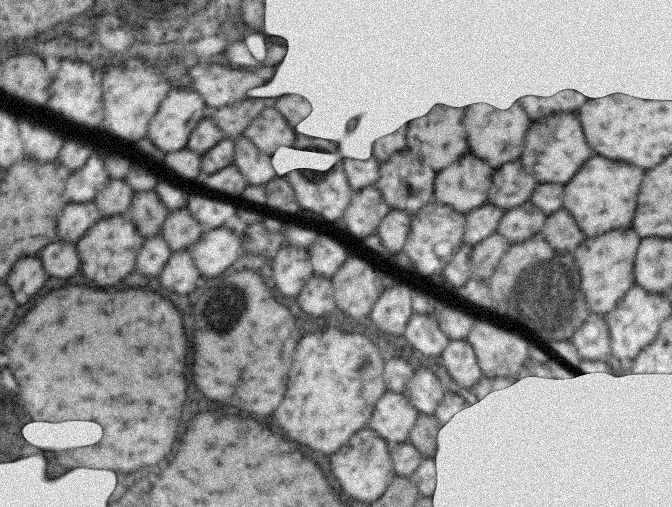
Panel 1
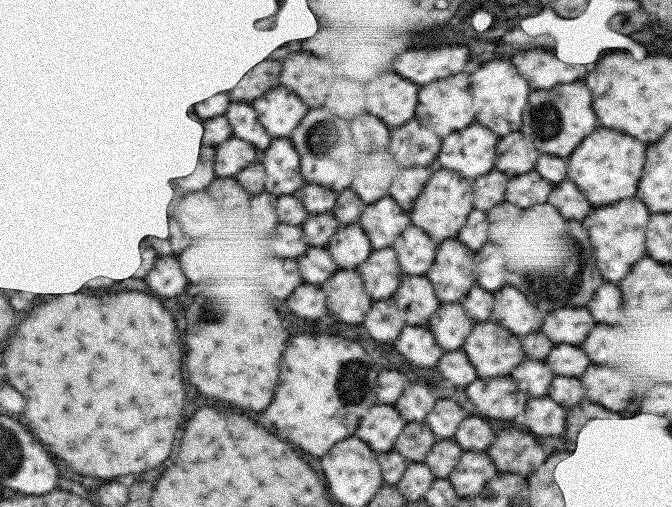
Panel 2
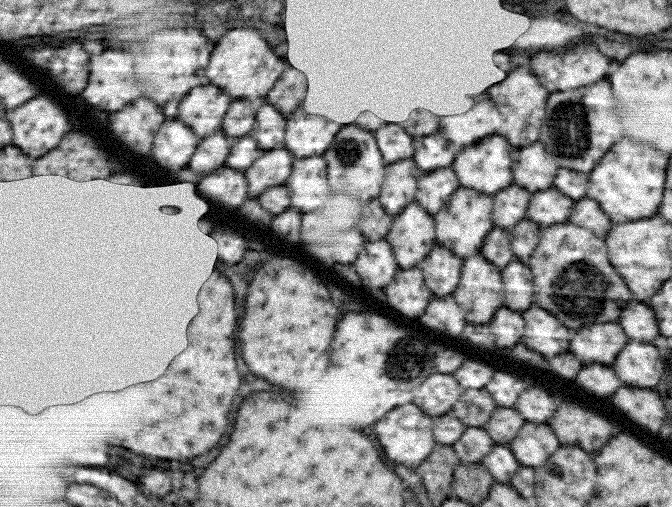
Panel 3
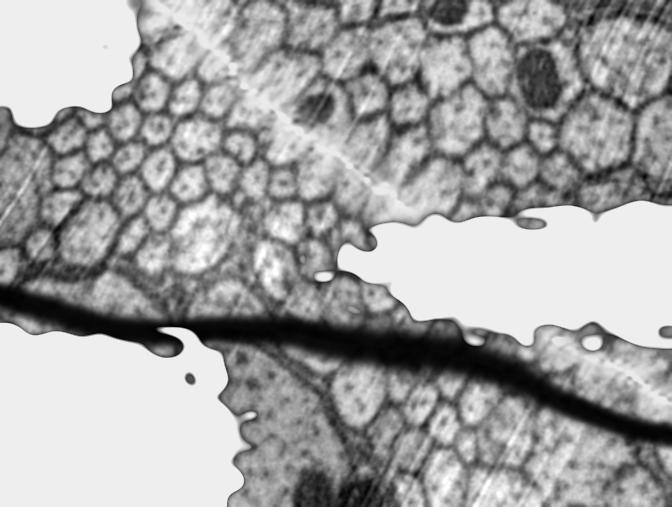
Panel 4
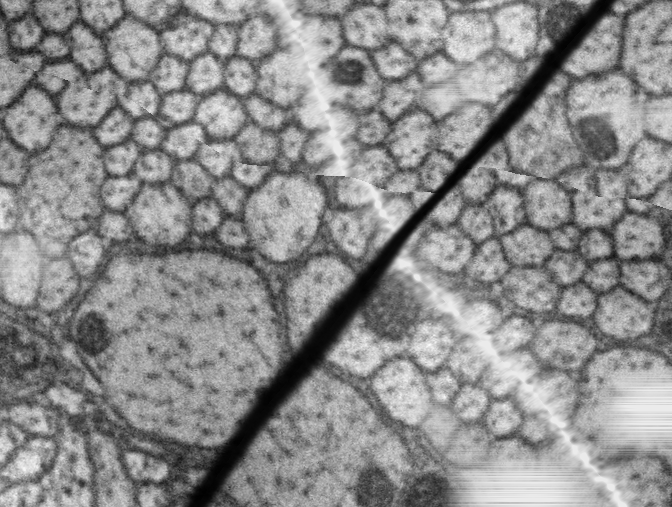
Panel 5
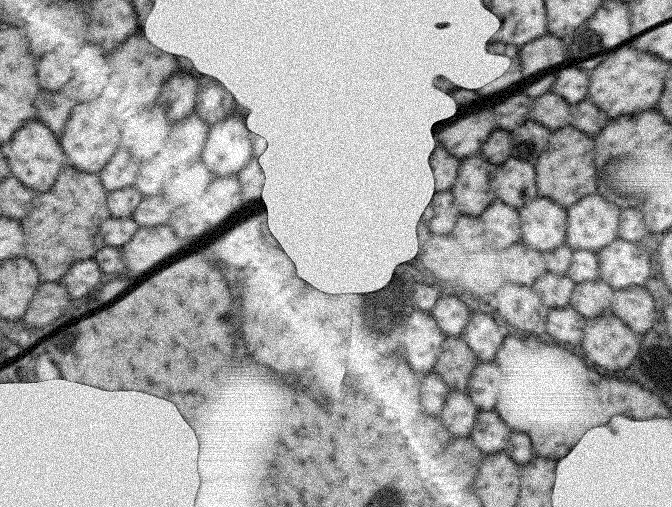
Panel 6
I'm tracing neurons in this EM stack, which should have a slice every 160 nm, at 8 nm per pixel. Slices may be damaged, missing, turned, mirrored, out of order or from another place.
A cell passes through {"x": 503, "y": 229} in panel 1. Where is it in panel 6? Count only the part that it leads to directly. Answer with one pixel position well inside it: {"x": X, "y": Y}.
{"x": 551, "y": 110}

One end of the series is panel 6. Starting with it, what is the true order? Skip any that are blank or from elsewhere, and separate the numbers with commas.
6, 5, 4, 3, 2, 1

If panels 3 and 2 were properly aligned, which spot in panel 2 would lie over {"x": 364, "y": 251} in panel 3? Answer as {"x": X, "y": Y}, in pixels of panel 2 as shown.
{"x": 336, "y": 229}

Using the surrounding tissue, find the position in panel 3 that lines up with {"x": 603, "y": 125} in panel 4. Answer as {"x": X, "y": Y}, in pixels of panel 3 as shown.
{"x": 631, "y": 167}

